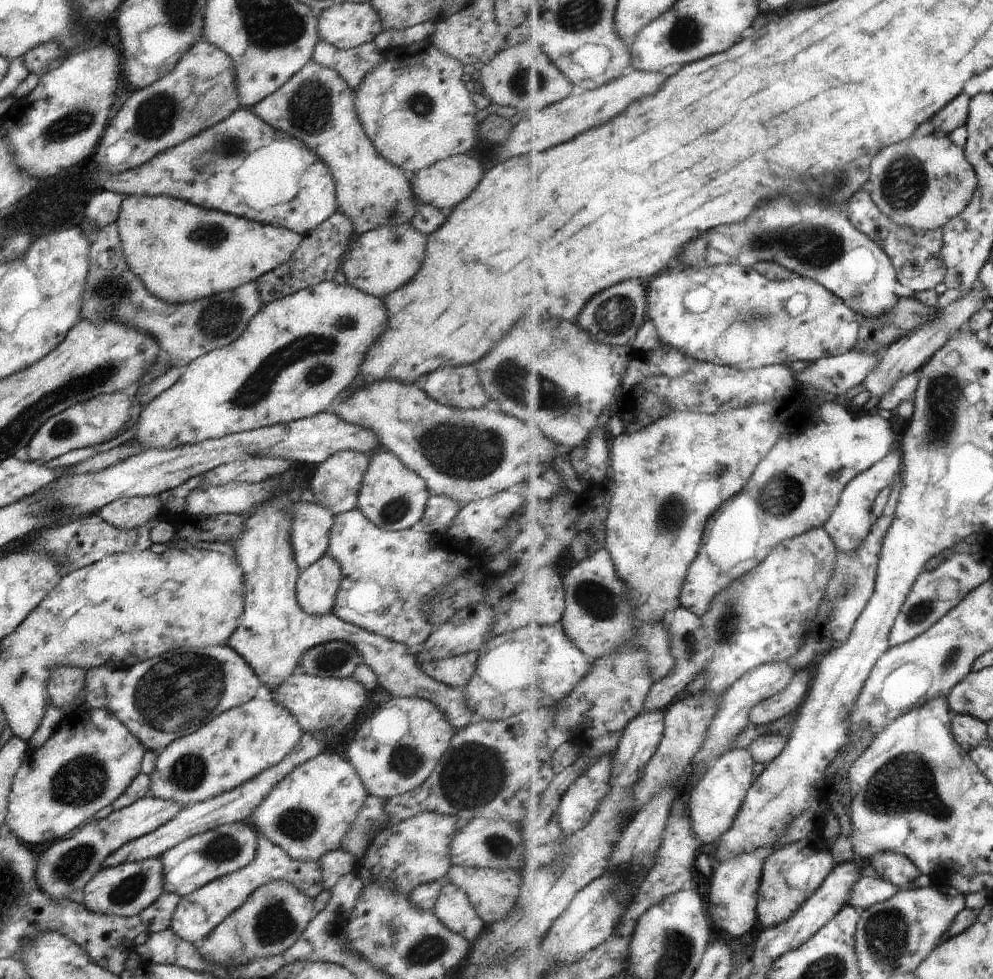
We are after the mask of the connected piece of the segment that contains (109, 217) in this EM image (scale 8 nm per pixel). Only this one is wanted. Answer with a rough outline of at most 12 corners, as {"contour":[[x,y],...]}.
{"contour":[[102,190],[85,207],[97,230],[115,223],[126,197]]}

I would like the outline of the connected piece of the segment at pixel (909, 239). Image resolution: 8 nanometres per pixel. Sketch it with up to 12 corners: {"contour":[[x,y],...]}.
{"contour":[[870,189],[849,202],[851,220],[893,257],[915,293],[946,280],[944,229],[892,220]]}

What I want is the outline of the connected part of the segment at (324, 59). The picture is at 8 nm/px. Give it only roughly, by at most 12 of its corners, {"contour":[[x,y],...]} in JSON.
{"contour":[[319,40],[312,60],[355,89],[380,62],[374,42],[339,49]]}

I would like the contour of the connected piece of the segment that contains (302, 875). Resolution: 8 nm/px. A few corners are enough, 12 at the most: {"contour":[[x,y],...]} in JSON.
{"contour":[[258,834],[253,861],[181,896],[170,929],[205,939],[258,887],[277,880],[311,899],[319,863],[292,860]]}

